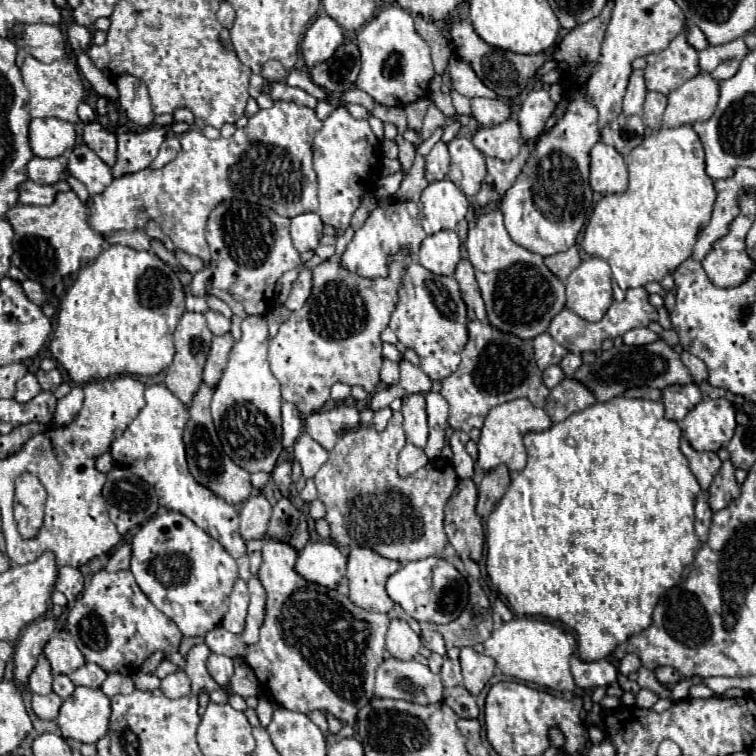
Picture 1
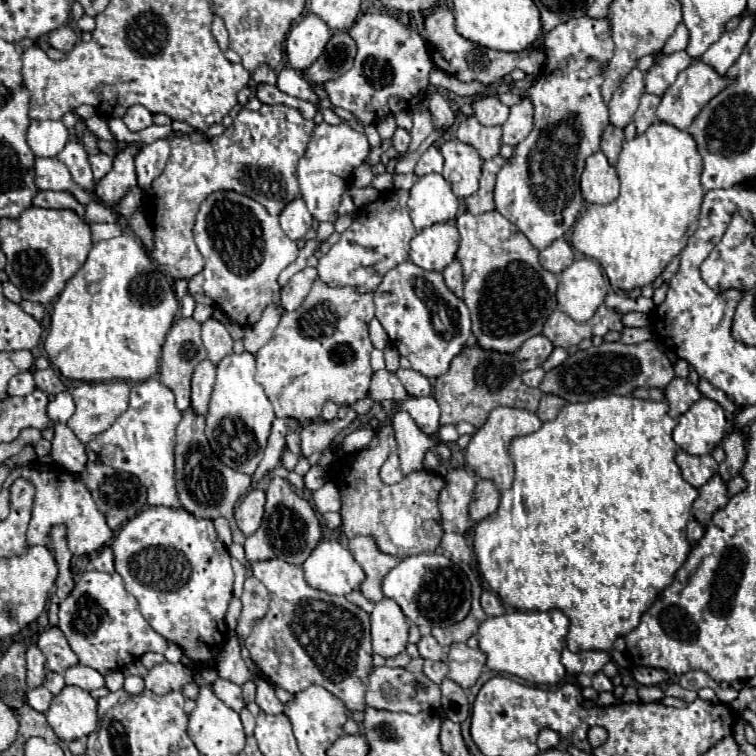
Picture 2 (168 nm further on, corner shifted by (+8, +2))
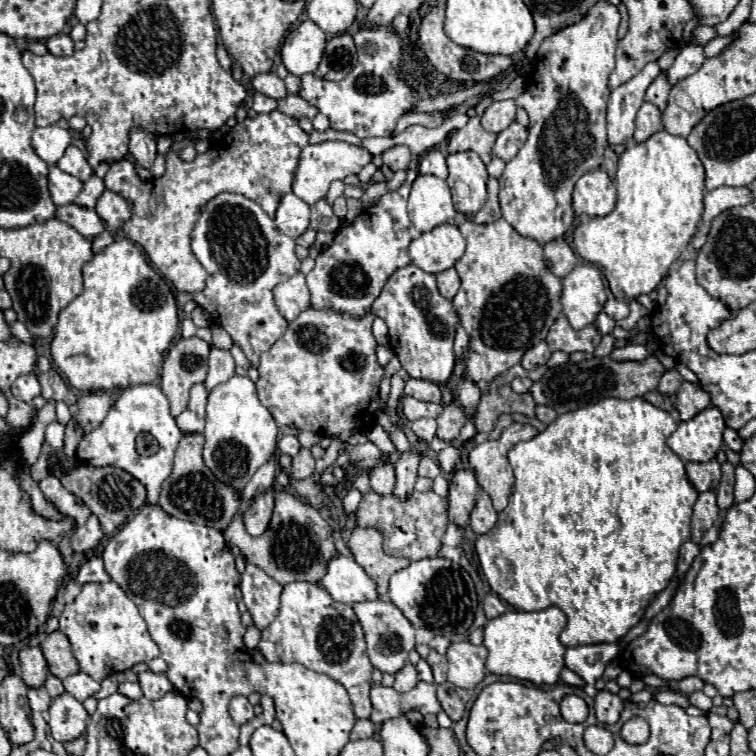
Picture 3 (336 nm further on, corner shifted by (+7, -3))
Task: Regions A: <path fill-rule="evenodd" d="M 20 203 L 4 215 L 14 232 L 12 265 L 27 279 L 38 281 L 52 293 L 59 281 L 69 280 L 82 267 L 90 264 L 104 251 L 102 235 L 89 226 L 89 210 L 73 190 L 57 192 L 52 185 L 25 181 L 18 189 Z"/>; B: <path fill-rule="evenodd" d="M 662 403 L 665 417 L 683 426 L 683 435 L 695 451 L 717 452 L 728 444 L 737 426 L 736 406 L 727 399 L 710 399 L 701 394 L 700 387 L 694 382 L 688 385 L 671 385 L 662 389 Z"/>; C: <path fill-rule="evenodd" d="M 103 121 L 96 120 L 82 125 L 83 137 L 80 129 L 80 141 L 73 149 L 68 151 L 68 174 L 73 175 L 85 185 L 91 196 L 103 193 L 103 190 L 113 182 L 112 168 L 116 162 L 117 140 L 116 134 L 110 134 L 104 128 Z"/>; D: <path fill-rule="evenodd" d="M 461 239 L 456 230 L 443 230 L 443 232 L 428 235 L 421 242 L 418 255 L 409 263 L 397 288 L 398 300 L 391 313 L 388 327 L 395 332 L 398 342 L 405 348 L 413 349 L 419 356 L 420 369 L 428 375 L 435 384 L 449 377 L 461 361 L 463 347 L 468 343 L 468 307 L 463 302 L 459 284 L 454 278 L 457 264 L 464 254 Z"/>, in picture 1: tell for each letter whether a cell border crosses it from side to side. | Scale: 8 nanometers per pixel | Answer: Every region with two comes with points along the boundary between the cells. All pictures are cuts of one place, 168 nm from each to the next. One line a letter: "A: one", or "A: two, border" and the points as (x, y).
A: two, border (57, 192), (54, 200), (49, 204), (20, 203)
B: two, border (704, 396), (686, 413), (681, 422)
C: two, border (80, 142), (85, 143), (111, 168)
D: two, border (414, 259), (436, 274), (453, 276)

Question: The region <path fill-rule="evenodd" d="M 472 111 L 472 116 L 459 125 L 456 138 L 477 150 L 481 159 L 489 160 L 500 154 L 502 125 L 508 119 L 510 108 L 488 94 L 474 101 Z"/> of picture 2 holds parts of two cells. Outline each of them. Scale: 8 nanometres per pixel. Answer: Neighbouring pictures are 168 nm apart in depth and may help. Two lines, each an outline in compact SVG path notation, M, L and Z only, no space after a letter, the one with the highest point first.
M488 94L474 101L472 111L472 117L475 117L481 125L502 126L508 119L510 108L501 103L498 98L491 97Z
M475 117L465 118L458 127L456 138L459 142L471 145L481 159L489 160L500 154L503 128L500 125L481 125Z

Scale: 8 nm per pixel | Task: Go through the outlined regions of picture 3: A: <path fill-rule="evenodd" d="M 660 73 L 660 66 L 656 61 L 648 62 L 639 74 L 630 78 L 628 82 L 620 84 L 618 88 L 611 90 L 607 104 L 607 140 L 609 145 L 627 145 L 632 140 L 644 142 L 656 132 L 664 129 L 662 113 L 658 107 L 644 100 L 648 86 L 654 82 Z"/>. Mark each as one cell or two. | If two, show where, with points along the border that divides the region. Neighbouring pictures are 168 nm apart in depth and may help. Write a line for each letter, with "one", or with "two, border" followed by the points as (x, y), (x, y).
A: two, border (644, 101), (635, 114), (632, 139)

